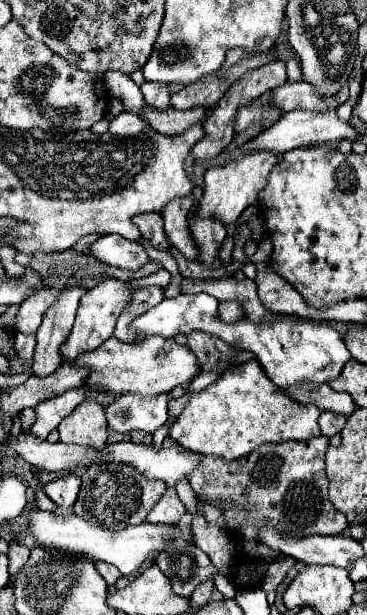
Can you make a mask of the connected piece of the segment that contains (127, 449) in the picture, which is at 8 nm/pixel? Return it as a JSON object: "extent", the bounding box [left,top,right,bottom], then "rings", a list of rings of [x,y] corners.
{"extent":[107,441,201,487],"rings":[[[127,441],[127,443],[109,445],[107,449],[109,449],[109,457],[113,461],[127,463],[149,479],[163,479],[167,483],[167,487],[175,487],[179,479],[187,479],[189,471],[201,459],[199,453],[187,451],[179,445],[171,447],[171,449],[155,451],[153,447],[135,445],[135,443]]]}

